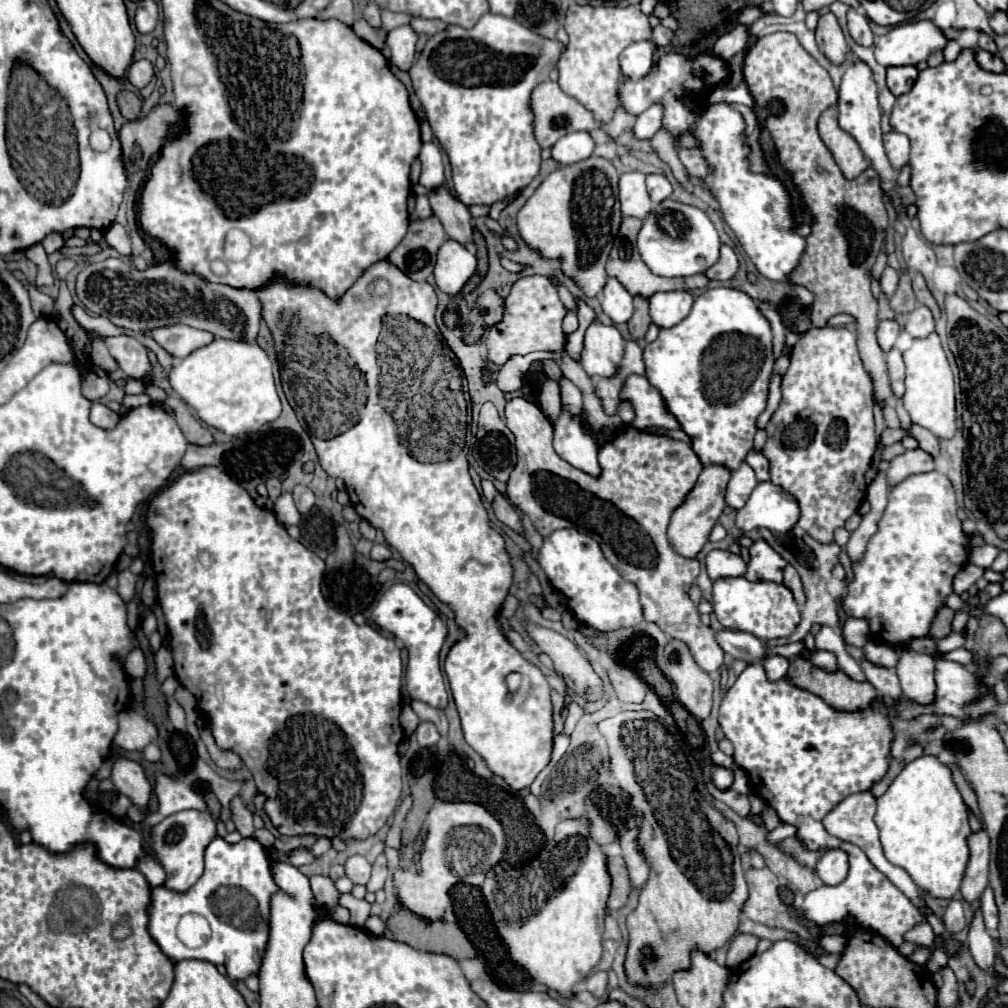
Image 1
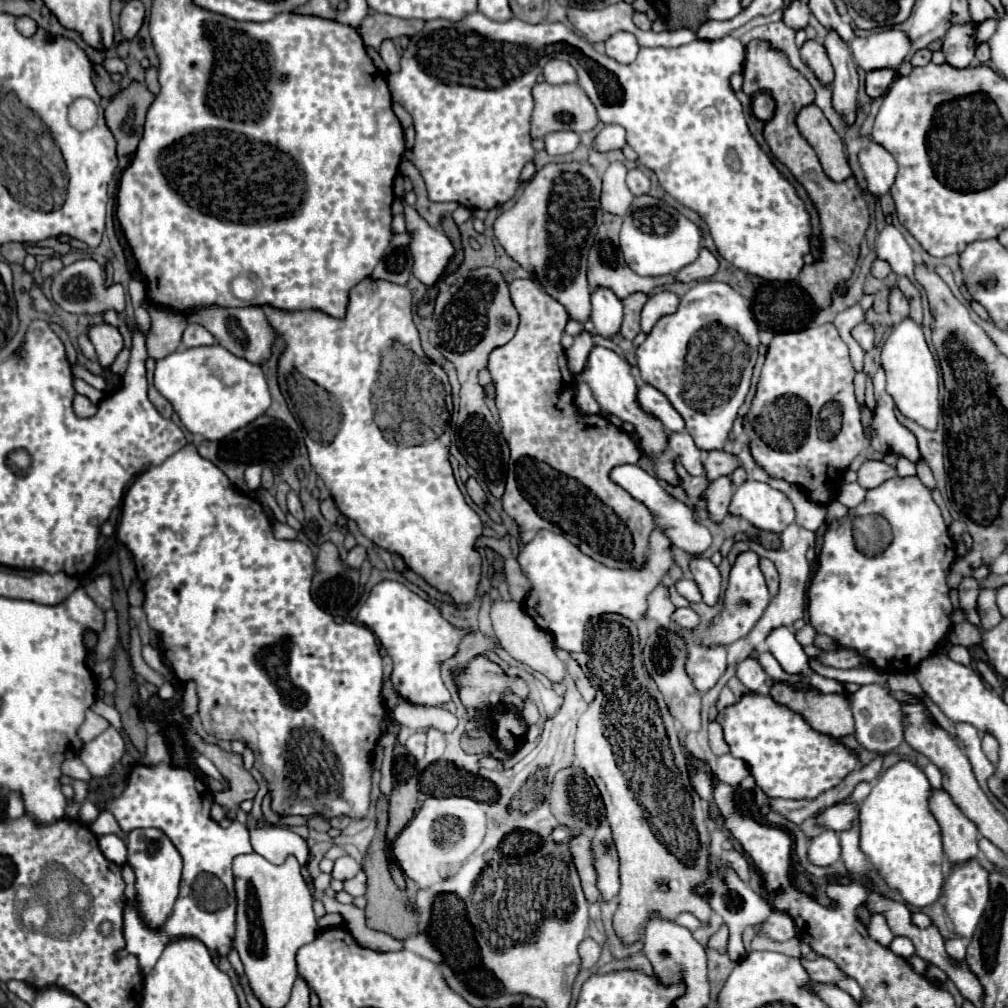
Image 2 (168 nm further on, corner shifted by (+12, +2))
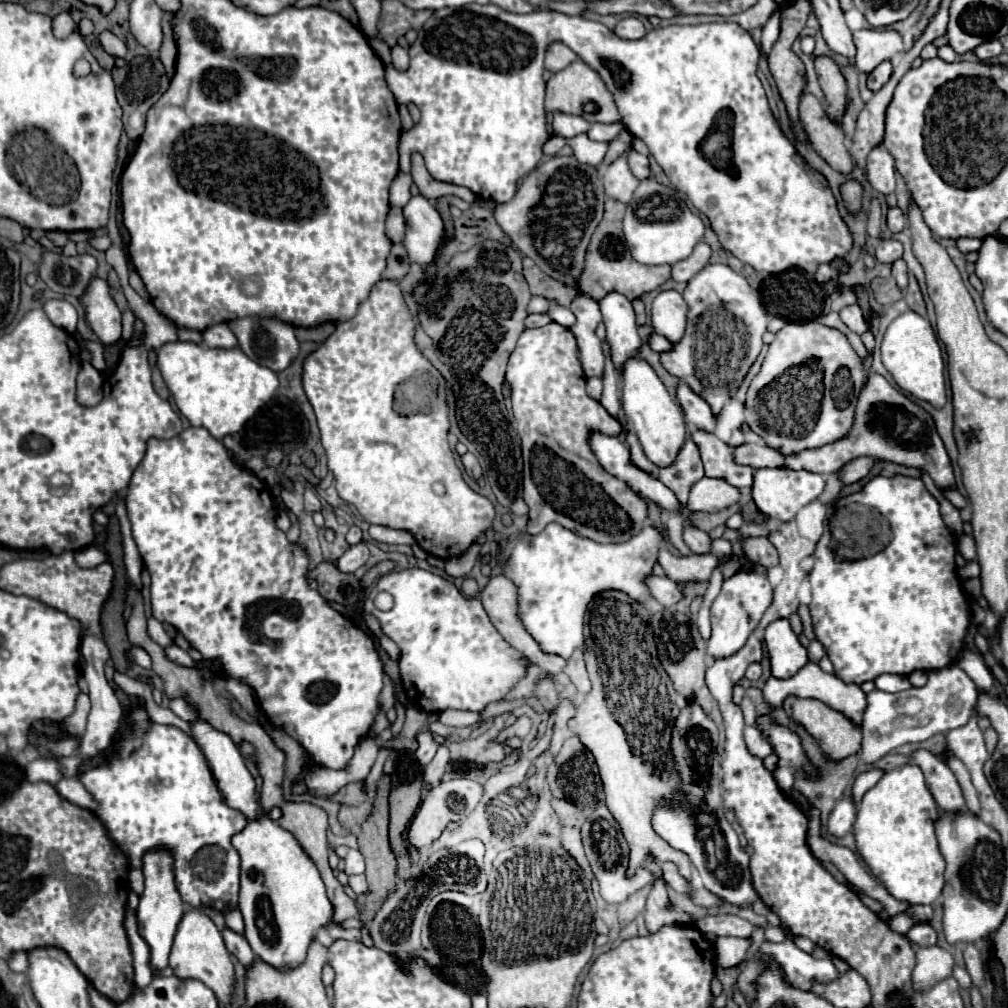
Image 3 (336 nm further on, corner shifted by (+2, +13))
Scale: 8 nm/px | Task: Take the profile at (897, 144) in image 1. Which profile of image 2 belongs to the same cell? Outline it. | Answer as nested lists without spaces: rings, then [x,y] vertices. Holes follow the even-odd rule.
[[[868,141],[858,157],[866,179],[866,189],[870,191],[870,195],[874,197],[886,195],[896,177],[894,157],[874,141]]]

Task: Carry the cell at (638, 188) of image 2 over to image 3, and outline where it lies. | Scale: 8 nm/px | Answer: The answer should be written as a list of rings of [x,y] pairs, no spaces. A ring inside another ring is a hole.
[[[630,152],[628,154],[628,162],[630,162],[630,170],[636,178],[644,180],[650,176],[650,166],[648,166],[648,158],[638,154],[638,152]]]

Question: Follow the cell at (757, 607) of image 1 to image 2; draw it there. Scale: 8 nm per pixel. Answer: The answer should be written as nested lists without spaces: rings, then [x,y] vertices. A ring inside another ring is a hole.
[[[692,557],[690,559],[690,571],[694,575],[694,581],[698,583],[704,603],[714,605],[720,595],[720,571],[718,567],[706,559],[706,557]]]

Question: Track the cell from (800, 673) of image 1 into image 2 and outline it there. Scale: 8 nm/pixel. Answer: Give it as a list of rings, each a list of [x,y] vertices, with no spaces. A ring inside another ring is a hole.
[[[784,683],[770,689],[770,697],[794,713],[800,713],[812,729],[828,737],[846,737],[854,733],[854,717],[846,695],[802,693]]]

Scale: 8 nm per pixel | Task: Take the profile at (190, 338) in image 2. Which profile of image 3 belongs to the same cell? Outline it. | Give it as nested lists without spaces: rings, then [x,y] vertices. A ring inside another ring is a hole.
[[[228,324],[208,326],[202,332],[202,338],[204,338],[204,344],[210,346],[210,348],[234,348],[238,344],[236,338],[234,338],[234,334],[230,332]]]

